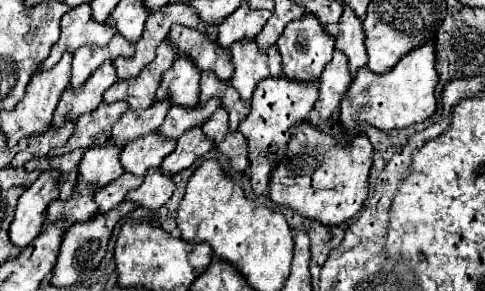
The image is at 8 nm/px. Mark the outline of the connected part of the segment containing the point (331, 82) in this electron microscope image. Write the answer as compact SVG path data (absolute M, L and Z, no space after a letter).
M335 51L331 63L327 63L325 71L321 73L321 89L319 99L315 103L315 109L321 113L323 121L339 113L339 103L349 85L351 75L347 71L347 57L343 55L343 51Z

